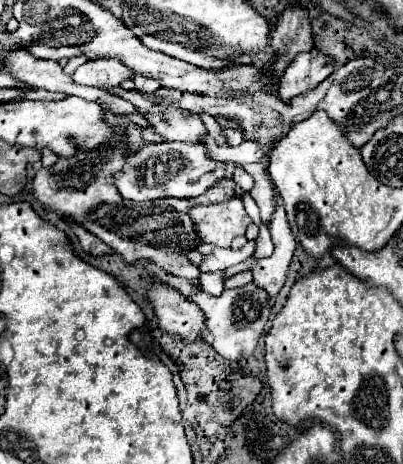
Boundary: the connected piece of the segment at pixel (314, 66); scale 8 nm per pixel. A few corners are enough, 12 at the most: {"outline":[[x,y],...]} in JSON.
{"outline":[[318,48],[302,52],[282,74],[284,102],[316,88],[334,70]]}

